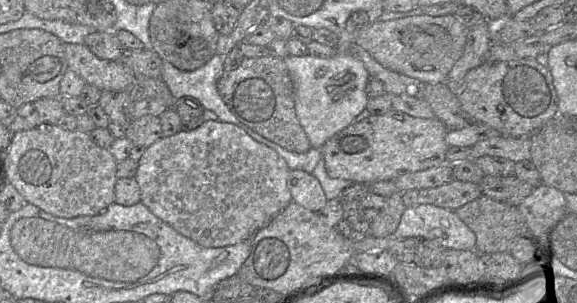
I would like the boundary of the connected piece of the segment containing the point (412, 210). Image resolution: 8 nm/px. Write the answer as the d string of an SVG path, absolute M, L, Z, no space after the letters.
M430 204L406 207L395 232L386 237L366 236L362 241L351 241L354 253L382 252L391 245L406 238L425 238L441 244L445 249L474 250L476 236L473 231L458 217L455 211Z

